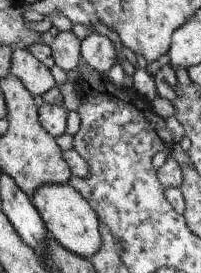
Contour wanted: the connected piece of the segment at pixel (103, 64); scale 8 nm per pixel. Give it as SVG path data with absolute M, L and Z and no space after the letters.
M94 33L80 41L81 60L98 74L107 73L118 62L115 47L107 35Z

